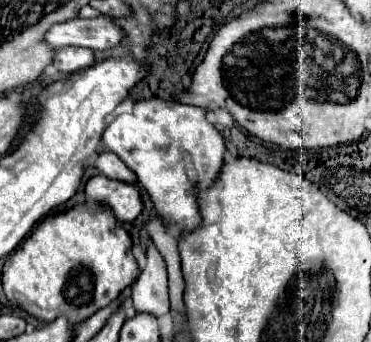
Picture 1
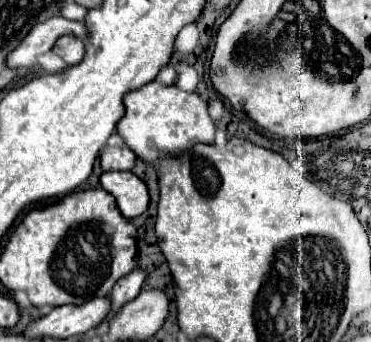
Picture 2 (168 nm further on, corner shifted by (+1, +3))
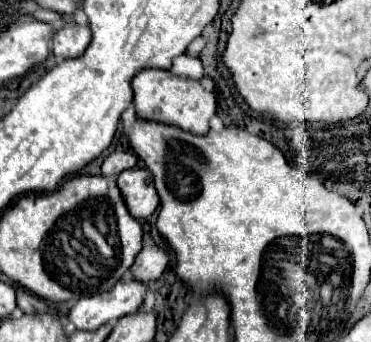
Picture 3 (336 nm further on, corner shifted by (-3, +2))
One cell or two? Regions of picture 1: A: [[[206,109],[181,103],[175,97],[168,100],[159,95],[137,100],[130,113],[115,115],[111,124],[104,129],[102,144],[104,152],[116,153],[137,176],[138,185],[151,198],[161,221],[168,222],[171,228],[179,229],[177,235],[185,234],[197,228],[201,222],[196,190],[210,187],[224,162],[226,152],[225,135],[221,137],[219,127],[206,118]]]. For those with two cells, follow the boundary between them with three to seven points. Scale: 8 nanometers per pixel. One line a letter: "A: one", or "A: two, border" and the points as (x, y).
A: one

